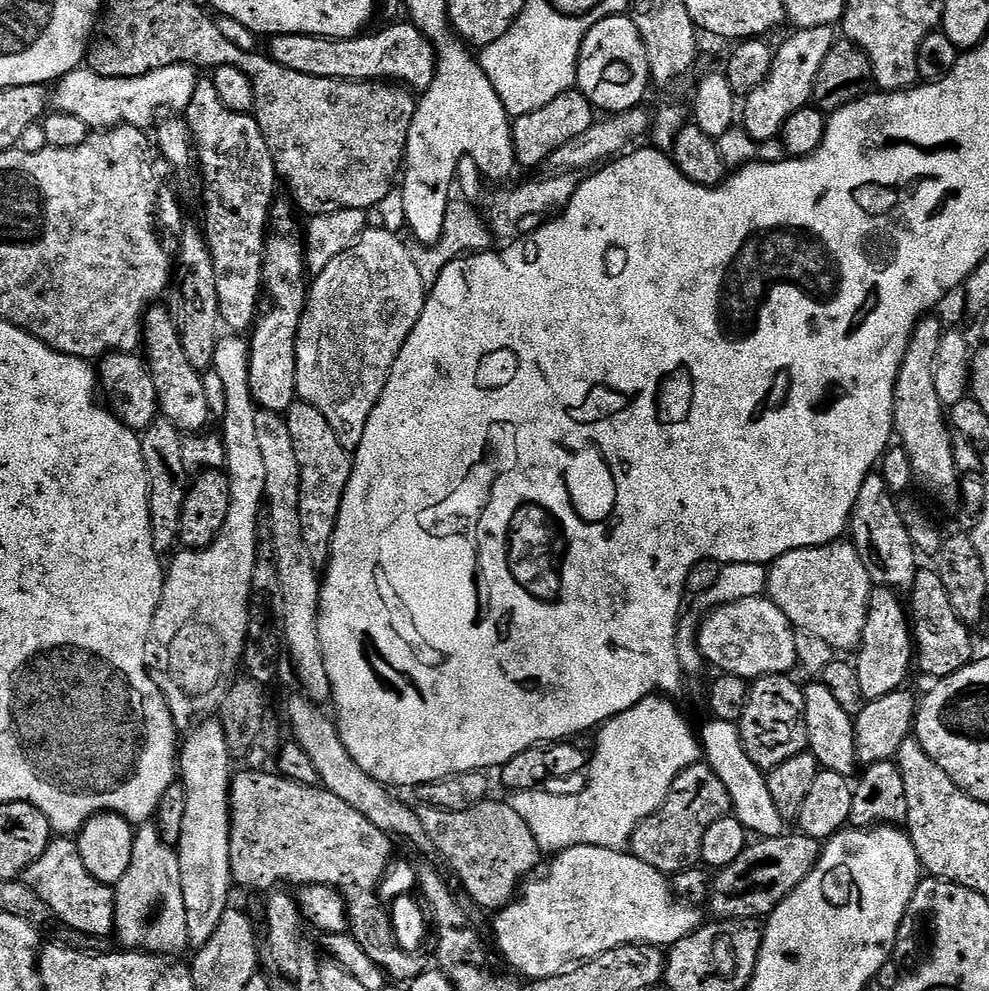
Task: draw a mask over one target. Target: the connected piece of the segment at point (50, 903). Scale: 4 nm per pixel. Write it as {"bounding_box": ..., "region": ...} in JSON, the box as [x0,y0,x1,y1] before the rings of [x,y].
{"bounding_box":[22,838,116,937],"region":[[[54,838],[51,840],[46,846],[46,854],[42,854],[42,858],[34,862],[34,866],[24,871],[22,879],[26,886],[30,886],[30,890],[34,890],[34,894],[38,894],[38,898],[42,898],[42,902],[46,902],[46,906],[63,927],[73,928],[82,934],[106,937],[113,935],[116,923],[116,894],[113,885],[98,882],[98,878],[94,878],[90,870],[86,870],[75,839]]]}

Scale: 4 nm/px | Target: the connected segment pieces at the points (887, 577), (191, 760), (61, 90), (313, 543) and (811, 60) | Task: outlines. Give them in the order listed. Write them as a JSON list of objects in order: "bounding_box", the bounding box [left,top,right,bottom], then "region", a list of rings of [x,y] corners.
[{"bounding_box":[850,478,918,592],"region":[[[881,478],[872,479],[865,479],[852,508],[850,538],[875,585],[906,592],[911,589],[918,571],[918,551],[901,517],[899,503],[894,502],[895,495]]]},{"bounding_box":[176,718,234,950],"region":[[[204,718],[187,733],[188,741],[183,741],[178,752],[178,778],[185,794],[179,840],[176,849],[181,867],[182,896],[186,911],[186,928],[189,945],[198,950],[210,940],[230,906],[230,886],[233,885],[232,867],[229,864],[229,834],[231,832],[231,777],[234,772],[234,757],[226,746],[226,732],[219,719]]]},{"bounding_box":[50,64,197,130],"region":[[[191,64],[166,66],[138,77],[106,77],[81,66],[57,81],[50,94],[50,104],[55,111],[81,118],[94,130],[124,123],[147,129],[160,108],[173,108],[176,111],[173,113],[183,113],[190,104],[197,81],[197,69]]]},{"bounding_box":[286,399,353,566],"region":[[[297,399],[295,404],[291,404],[286,419],[290,438],[294,438],[294,454],[298,454],[302,542],[306,542],[306,550],[310,550],[312,561],[320,566],[327,561],[332,546],[340,503],[348,479],[352,476],[353,457],[348,450],[339,445],[334,430],[330,430],[330,422],[326,422],[320,411],[306,401]]]},{"bounding_box":[740,25,836,141],"region":[[[829,25],[795,29],[773,53],[770,72],[766,78],[745,97],[740,110],[743,131],[751,141],[774,139],[781,133],[786,119],[811,101],[813,82],[816,81],[822,59],[836,40]]]}]

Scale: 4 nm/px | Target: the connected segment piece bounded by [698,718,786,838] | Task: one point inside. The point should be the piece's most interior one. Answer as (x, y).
(747, 784)

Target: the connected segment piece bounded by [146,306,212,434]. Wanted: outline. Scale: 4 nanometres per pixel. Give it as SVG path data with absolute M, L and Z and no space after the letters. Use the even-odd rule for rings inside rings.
M160 306L160 321L156 322L158 330L156 330L154 350L146 350L154 352L156 358L156 360L146 360L146 363L152 370L152 377L156 383L156 396L160 399L159 415L172 422L181 434L203 432L209 427L208 420L210 421L212 416L210 406L207 405L203 375L188 364L186 350L182 350L180 335L167 307Z

